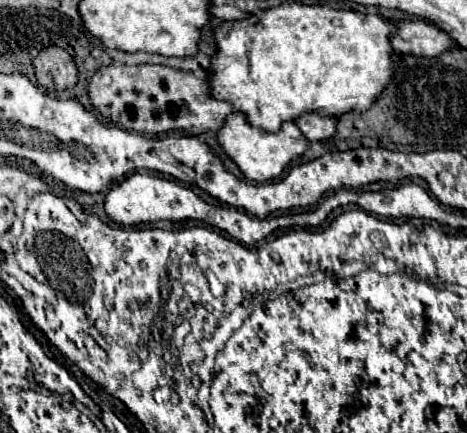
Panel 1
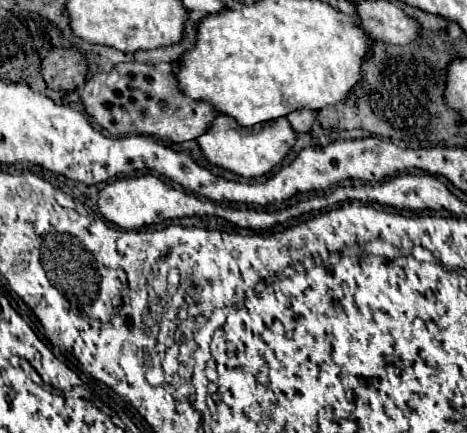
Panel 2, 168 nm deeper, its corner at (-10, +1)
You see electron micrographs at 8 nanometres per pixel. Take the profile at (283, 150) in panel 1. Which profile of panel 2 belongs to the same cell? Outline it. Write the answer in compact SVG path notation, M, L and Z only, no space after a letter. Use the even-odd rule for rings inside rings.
M218 114L212 120L206 134L196 138L196 144L200 146L200 152L210 164L244 178L260 178L284 160L284 156L292 150L294 140L296 140L296 132L288 126L286 118L276 118L270 122L244 128L238 126L234 118L226 114Z

